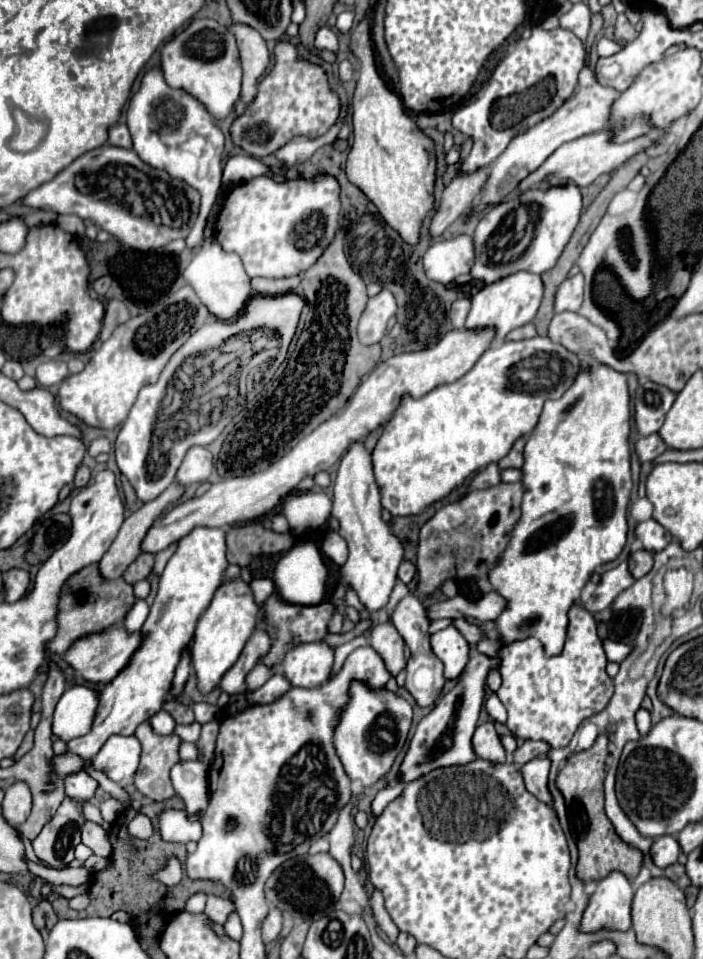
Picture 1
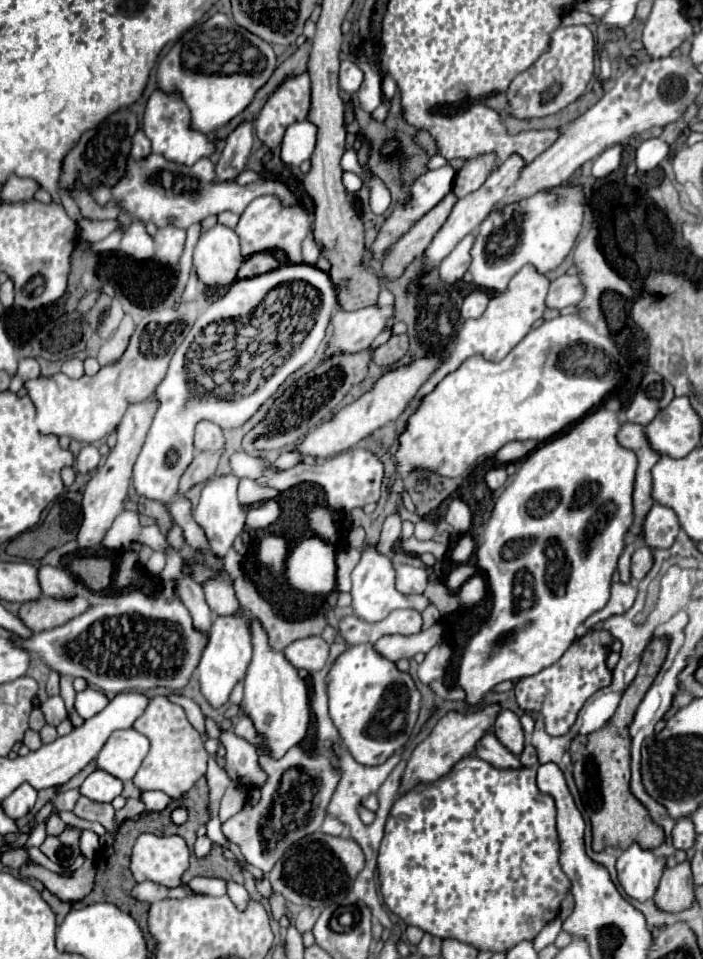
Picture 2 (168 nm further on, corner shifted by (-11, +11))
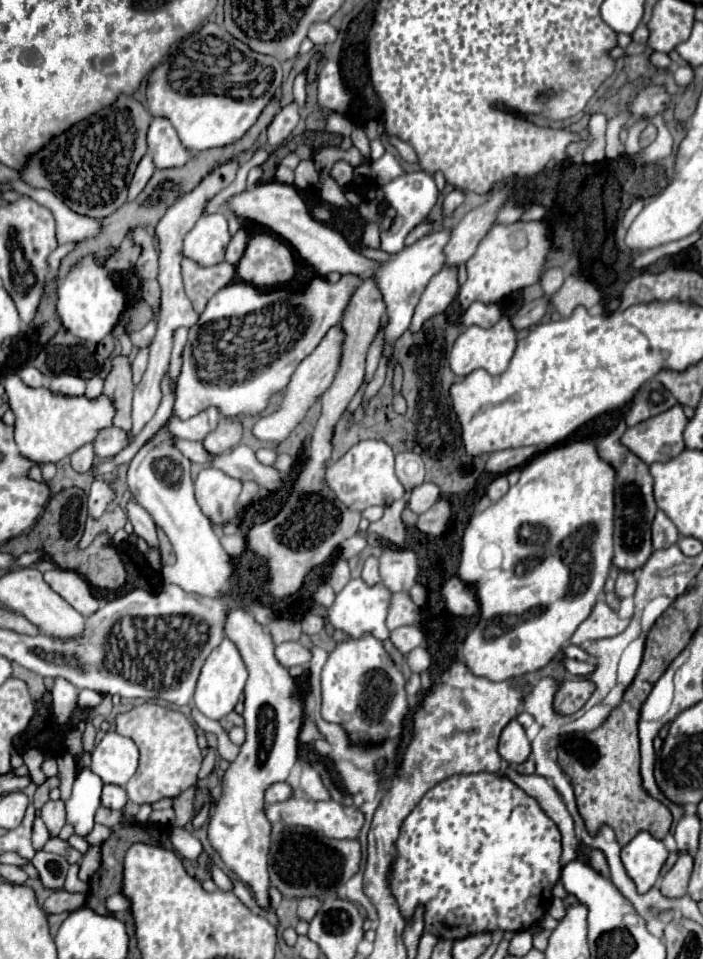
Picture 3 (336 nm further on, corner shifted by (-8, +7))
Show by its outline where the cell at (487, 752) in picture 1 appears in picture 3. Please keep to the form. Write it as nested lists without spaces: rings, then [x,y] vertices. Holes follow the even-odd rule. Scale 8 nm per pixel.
[[[512,719],[500,735],[500,757],[508,763],[524,763],[530,755],[530,741],[526,739],[526,733],[522,729],[522,725]]]

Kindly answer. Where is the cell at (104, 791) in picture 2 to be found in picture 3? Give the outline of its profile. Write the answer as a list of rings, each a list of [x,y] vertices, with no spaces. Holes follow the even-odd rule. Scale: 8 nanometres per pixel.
[[[104,785],[102,789],[102,805],[108,809],[122,809],[126,803],[126,791],[122,787]]]

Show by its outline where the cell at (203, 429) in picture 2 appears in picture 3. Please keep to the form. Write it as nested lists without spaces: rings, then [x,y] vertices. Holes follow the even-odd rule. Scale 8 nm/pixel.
[[[210,407],[202,413],[198,413],[196,417],[190,417],[186,421],[180,421],[176,417],[170,419],[170,431],[178,437],[178,439],[188,439],[188,441],[204,441],[206,435],[210,431],[214,431],[214,427],[218,427],[220,421],[220,413]]]

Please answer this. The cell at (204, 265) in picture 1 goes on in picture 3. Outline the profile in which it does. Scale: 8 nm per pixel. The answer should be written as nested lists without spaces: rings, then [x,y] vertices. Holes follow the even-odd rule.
[[[220,213],[202,215],[184,239],[184,255],[200,267],[212,267],[224,261],[228,243],[230,231],[226,217]]]

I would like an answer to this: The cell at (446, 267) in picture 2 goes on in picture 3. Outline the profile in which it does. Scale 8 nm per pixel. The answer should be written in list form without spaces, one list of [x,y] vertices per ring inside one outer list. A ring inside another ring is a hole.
[[[444,265],[428,283],[416,311],[414,311],[414,319],[410,323],[412,331],[418,331],[418,327],[422,327],[422,323],[426,319],[430,319],[432,315],[444,311],[454,295],[458,293],[458,267],[450,267]]]

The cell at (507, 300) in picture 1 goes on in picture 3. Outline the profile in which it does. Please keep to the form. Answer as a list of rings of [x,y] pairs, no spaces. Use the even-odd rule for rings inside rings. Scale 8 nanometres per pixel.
[[[506,315],[500,317],[500,321],[496,325],[492,325],[492,327],[488,327],[488,329],[484,329],[484,327],[466,327],[460,333],[460,337],[456,339],[456,343],[454,343],[452,351],[450,351],[450,369],[456,375],[462,375],[462,377],[468,375],[474,369],[484,369],[484,371],[488,371],[492,375],[498,375],[508,367],[508,363],[510,363],[510,359],[514,355],[516,343],[518,343],[516,329],[514,329],[510,317],[506,317]]]

